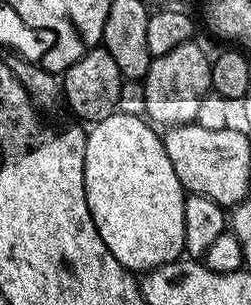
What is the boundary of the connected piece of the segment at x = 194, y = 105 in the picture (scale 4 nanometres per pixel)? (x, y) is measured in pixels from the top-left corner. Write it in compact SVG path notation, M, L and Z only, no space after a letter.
M190 40L179 44L179 48L171 48L167 56L159 56L149 65L143 81L147 92L145 114L150 123L161 128L196 123L199 104L211 90L211 58L205 55L203 47L195 43Z

